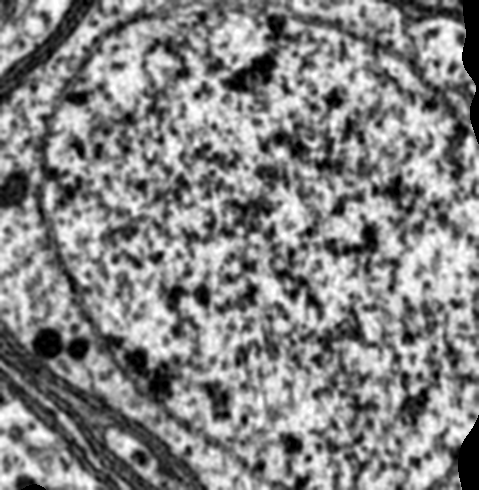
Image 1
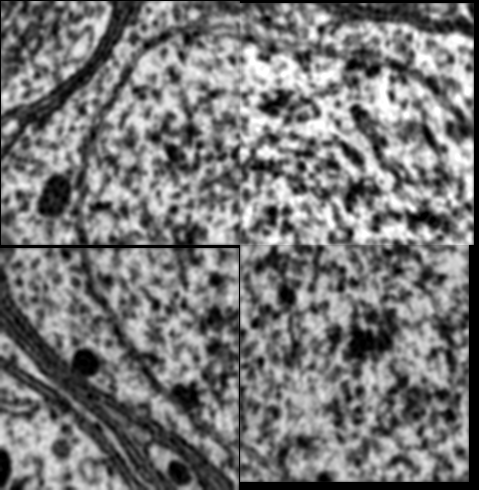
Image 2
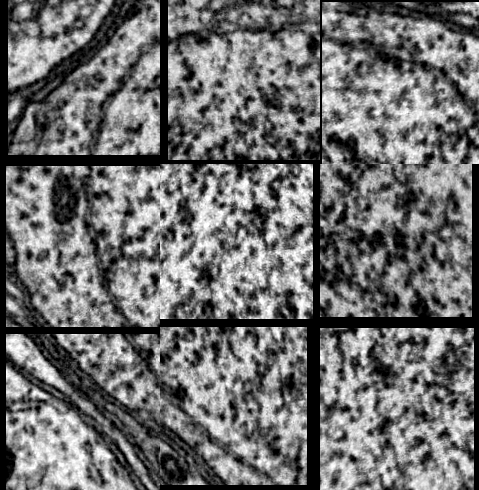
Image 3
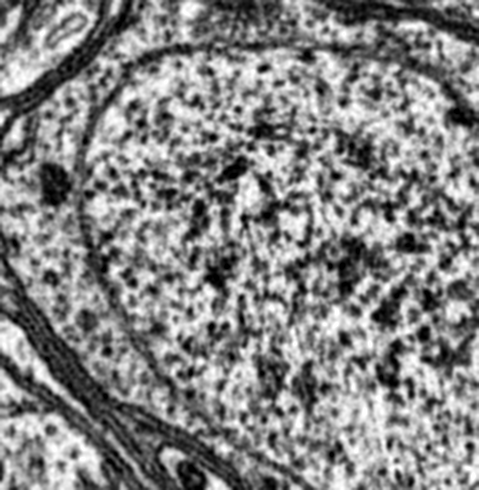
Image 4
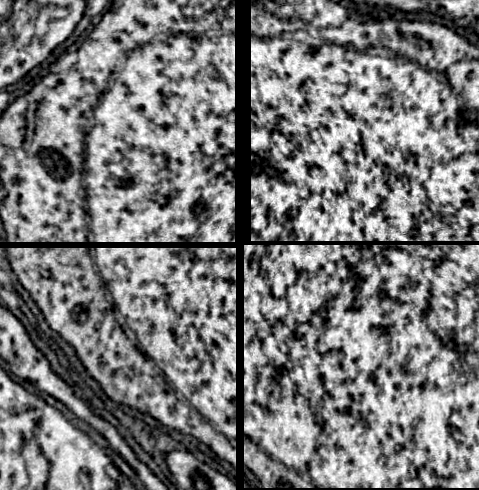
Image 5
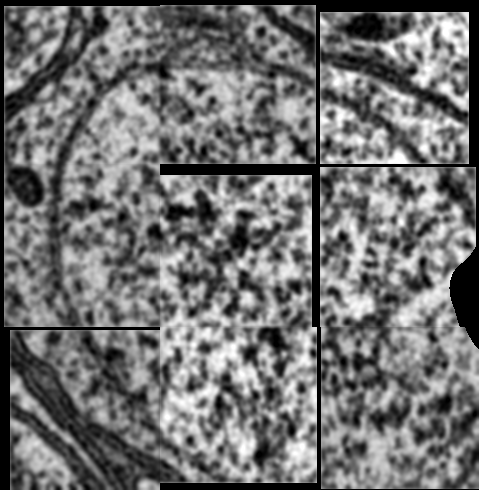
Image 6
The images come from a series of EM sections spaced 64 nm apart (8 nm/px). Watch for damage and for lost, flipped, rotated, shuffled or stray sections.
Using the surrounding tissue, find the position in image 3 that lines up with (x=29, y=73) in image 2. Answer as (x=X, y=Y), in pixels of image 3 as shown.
(x=26, y=49)

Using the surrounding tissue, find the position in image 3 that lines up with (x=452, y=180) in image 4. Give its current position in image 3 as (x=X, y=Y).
(x=441, y=174)

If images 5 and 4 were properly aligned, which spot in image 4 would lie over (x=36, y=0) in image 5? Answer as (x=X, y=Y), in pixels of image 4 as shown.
(x=49, y=3)

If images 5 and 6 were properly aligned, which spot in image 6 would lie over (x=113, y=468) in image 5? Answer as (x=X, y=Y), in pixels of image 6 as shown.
(x=81, y=487)

